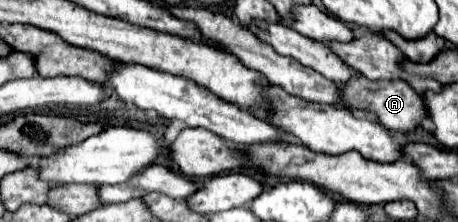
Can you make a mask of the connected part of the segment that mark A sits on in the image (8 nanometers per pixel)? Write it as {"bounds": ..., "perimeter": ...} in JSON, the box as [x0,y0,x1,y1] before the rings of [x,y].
{"bounds":[339,75,425,133],"perimeter":[[[355,75],[353,79],[349,79],[349,83],[339,85],[339,91],[349,109],[373,113],[377,121],[383,127],[389,127],[391,131],[409,133],[411,129],[419,127],[419,119],[425,117],[423,97],[417,91],[413,91],[413,87],[409,87],[405,81],[387,81],[387,79],[369,81],[365,79],[365,75]]]}

